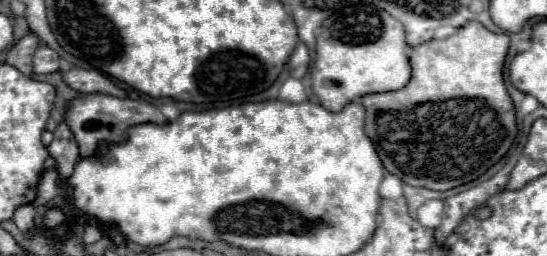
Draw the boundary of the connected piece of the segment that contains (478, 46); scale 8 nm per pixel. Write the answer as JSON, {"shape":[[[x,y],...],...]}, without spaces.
{"shape":[[[466,22],[462,28],[458,28],[456,34],[452,34],[446,40],[430,40],[430,42],[424,42],[424,44],[412,48],[412,52],[408,56],[410,66],[412,66],[412,78],[402,90],[386,92],[386,94],[368,94],[368,96],[360,98],[362,106],[366,108],[366,136],[374,142],[374,148],[376,148],[384,168],[390,174],[398,176],[404,184],[410,184],[410,186],[424,186],[430,190],[450,190],[460,184],[476,180],[508,152],[508,148],[512,146],[512,142],[516,138],[516,112],[514,112],[514,104],[506,92],[504,78],[502,78],[502,68],[504,68],[504,60],[508,54],[508,44],[510,44],[508,34],[494,34],[494,32],[486,30],[480,22]]]}

